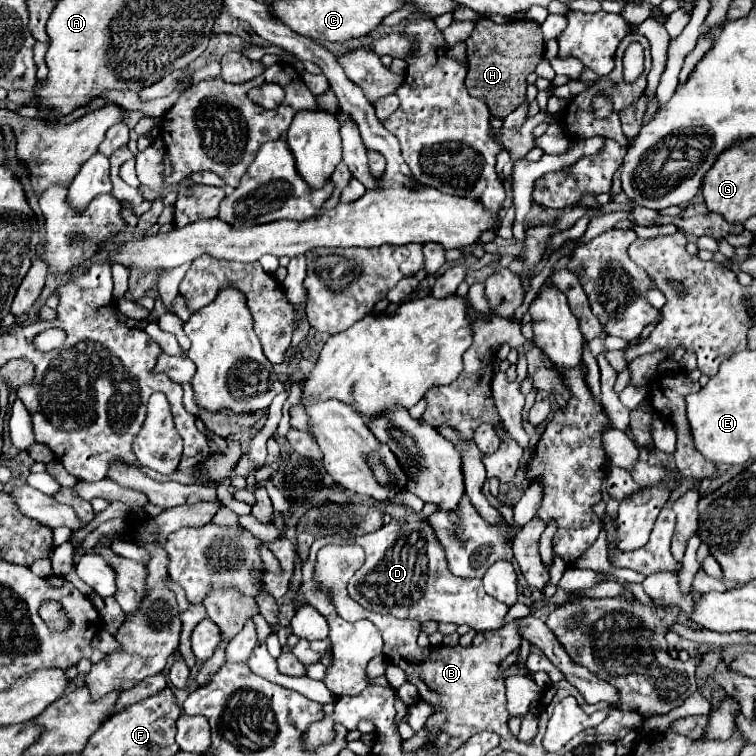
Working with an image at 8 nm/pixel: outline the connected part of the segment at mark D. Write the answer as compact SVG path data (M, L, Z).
M392 521L378 531L362 535L358 543L366 551L366 559L362 569L348 581L348 595L364 605L364 609L416 619L420 623L428 619L454 625L466 623L476 631L502 627L508 607L488 597L480 579L458 579L450 575L442 547L438 547L438 539L434 539L434 531L430 531L426 521Z

